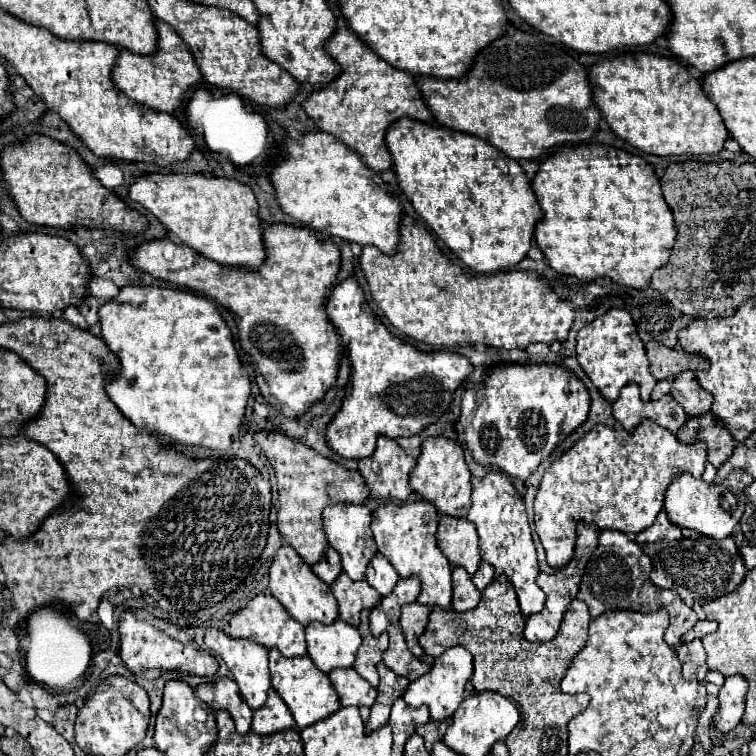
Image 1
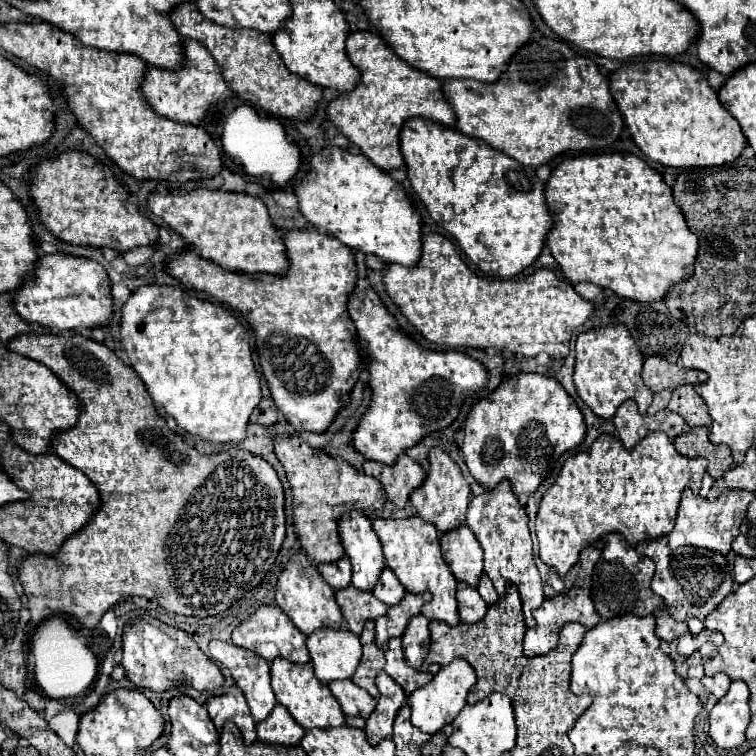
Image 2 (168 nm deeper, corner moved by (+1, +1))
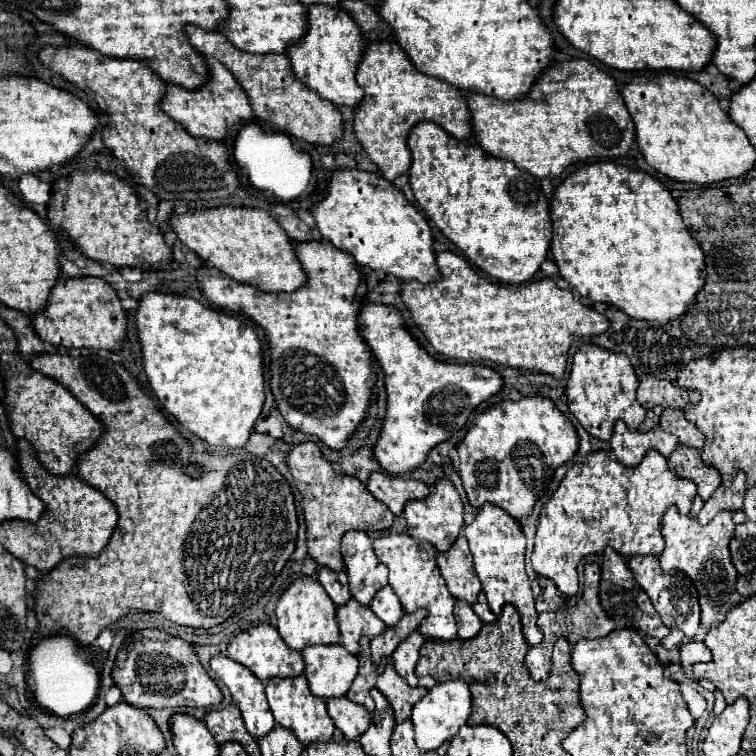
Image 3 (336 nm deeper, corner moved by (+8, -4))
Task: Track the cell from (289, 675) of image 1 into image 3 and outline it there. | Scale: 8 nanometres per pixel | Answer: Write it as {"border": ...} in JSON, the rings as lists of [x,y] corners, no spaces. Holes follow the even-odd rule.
{"border":[[[304,675],[292,677],[292,679],[268,679],[266,681],[266,697],[272,709],[272,715],[276,723],[284,729],[290,729],[298,741],[304,745],[310,745],[314,741],[330,741],[334,733],[334,723],[326,713],[326,701],[318,699],[310,693],[308,681]]]}

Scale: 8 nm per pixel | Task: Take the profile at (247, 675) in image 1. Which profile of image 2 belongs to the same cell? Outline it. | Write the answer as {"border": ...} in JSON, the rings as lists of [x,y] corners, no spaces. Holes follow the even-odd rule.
{"border":[[[211,640],[209,642],[209,654],[213,660],[221,662],[223,666],[227,666],[231,670],[231,676],[235,680],[235,684],[243,690],[245,694],[245,700],[249,704],[249,710],[251,710],[251,716],[255,722],[261,722],[269,716],[269,712],[273,710],[273,706],[277,704],[275,700],[275,694],[271,690],[271,678],[269,678],[269,662],[261,656],[257,656],[253,650],[245,650],[245,648],[239,648],[231,642],[221,642],[221,640]]]}

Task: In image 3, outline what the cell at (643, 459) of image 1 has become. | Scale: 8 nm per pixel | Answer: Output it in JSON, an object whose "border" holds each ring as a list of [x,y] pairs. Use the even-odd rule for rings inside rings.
{"border":[[[592,451],[566,473],[558,491],[544,505],[532,567],[538,575],[552,579],[564,595],[572,597],[578,593],[576,567],[582,557],[602,553],[606,547],[612,547],[622,557],[660,555],[664,551],[660,535],[664,511],[670,505],[678,505],[678,513],[688,513],[694,497],[694,483],[670,475],[668,461],[658,451],[648,451],[638,467],[624,467],[610,459],[606,451]]]}

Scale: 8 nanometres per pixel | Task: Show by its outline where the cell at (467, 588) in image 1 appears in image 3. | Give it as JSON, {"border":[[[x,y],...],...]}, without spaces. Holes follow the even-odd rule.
{"border":[[[456,601],[456,625],[458,625],[458,639],[472,639],[478,635],[478,631],[482,629],[482,621],[478,619],[478,615],[472,611],[472,605],[466,601]]]}

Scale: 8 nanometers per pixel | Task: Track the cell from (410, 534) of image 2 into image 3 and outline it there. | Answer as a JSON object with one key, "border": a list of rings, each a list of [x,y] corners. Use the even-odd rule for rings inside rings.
{"border":[[[390,533],[374,539],[374,553],[388,567],[388,583],[398,595],[406,613],[416,609],[428,609],[428,617],[418,627],[418,633],[434,641],[452,641],[456,639],[456,621],[454,621],[454,603],[438,567],[436,567],[436,549],[426,541],[416,541],[406,533]]]}

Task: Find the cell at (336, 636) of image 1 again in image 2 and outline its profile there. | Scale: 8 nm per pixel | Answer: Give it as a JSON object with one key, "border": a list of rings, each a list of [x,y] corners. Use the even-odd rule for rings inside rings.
{"border":[[[319,628],[307,636],[307,648],[315,676],[323,684],[331,680],[351,678],[361,658],[359,636],[351,630]]]}

